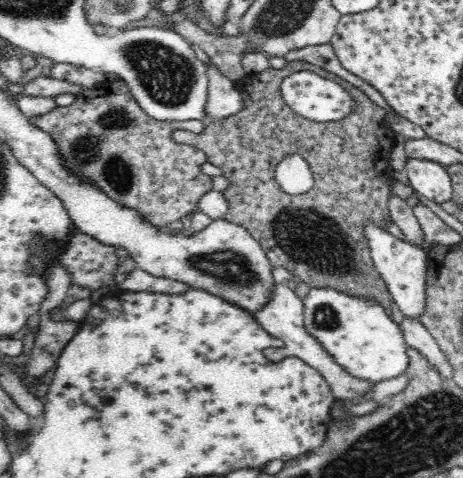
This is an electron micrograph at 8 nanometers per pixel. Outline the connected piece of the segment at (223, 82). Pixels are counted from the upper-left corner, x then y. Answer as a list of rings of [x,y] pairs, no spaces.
[[[213,64],[207,68],[209,78],[208,98],[204,113],[206,118],[202,120],[204,128],[210,123],[217,123],[220,119],[230,118],[233,114],[244,108],[246,97],[234,87],[234,82],[220,73],[220,70]]]

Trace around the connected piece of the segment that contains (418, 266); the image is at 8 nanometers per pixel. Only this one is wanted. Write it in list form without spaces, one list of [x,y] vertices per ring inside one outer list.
[[[366,225],[365,230],[365,238],[370,243],[370,254],[376,271],[384,279],[393,302],[398,305],[404,317],[419,321],[420,315],[425,309],[428,273],[427,254],[421,248],[395,238],[388,231],[377,228],[376,225]]]

